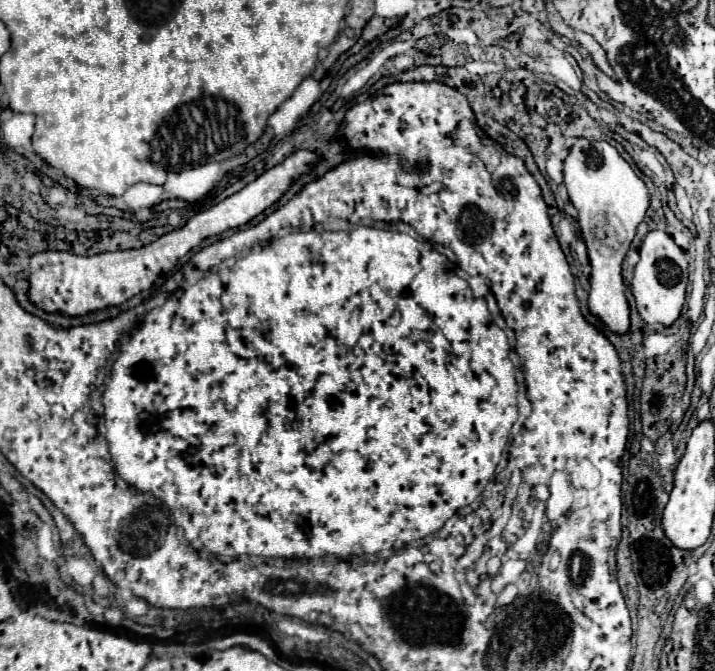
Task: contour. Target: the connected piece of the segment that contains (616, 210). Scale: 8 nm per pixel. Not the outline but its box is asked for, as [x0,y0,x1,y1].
[565,139,649,335]

